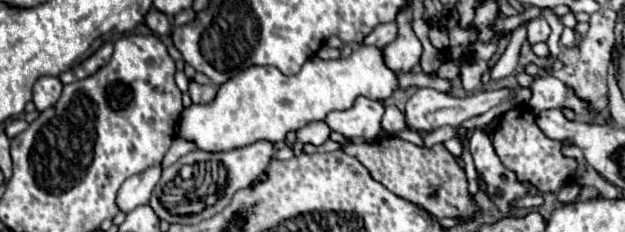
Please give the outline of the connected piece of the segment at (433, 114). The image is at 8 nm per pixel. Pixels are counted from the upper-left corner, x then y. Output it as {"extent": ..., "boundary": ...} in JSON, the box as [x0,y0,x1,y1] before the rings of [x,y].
{"extent":[405,88,513,132],"boundary":[[[419,88],[409,100],[407,100],[407,110],[405,110],[405,120],[407,120],[407,126],[413,128],[413,130],[421,130],[421,132],[431,132],[439,126],[445,126],[445,124],[451,124],[451,126],[459,126],[463,120],[471,118],[471,116],[477,116],[477,114],[483,114],[487,112],[489,108],[505,102],[505,100],[511,100],[513,98],[513,92],[509,88],[499,88],[499,90],[477,90],[475,94],[467,96],[467,98],[455,98],[455,96],[449,96],[449,94],[443,94],[439,90],[433,90],[433,88]]]}

